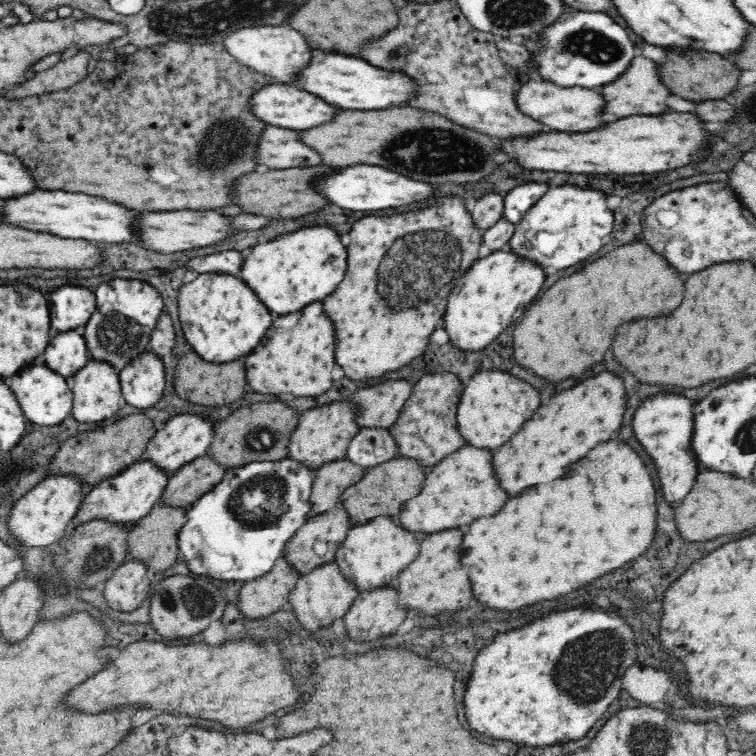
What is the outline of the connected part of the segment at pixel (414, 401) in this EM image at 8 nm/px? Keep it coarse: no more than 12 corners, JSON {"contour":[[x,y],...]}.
{"contour":[[426,374],[391,426],[401,456],[438,464],[466,442],[462,382]]}

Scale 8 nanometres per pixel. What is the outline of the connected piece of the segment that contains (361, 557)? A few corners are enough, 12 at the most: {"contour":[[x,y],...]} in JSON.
{"contour":[[391,516],[356,524],[335,554],[368,592],[394,584],[420,552]]}

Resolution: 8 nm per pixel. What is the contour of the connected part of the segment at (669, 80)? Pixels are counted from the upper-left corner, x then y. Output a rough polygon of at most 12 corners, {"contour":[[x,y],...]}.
{"contour":[[662,47],[670,94],[720,99],[738,86],[729,57]]}

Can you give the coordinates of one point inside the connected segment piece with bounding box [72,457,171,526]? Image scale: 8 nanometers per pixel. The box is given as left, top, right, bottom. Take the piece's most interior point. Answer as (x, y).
(126, 497)

